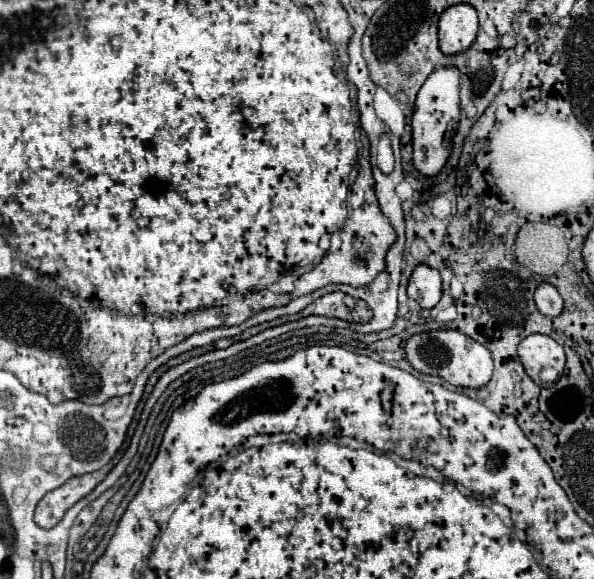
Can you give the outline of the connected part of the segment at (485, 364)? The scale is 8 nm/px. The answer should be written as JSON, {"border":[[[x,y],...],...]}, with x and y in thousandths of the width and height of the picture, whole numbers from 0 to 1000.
{"border":[[[758,568],[694,579],[684,592],[684,620],[704,644],[734,648],[751,655],[764,668],[788,668],[788,672],[815,668],[828,655],[828,641],[832,641],[828,613],[815,596]]]}

